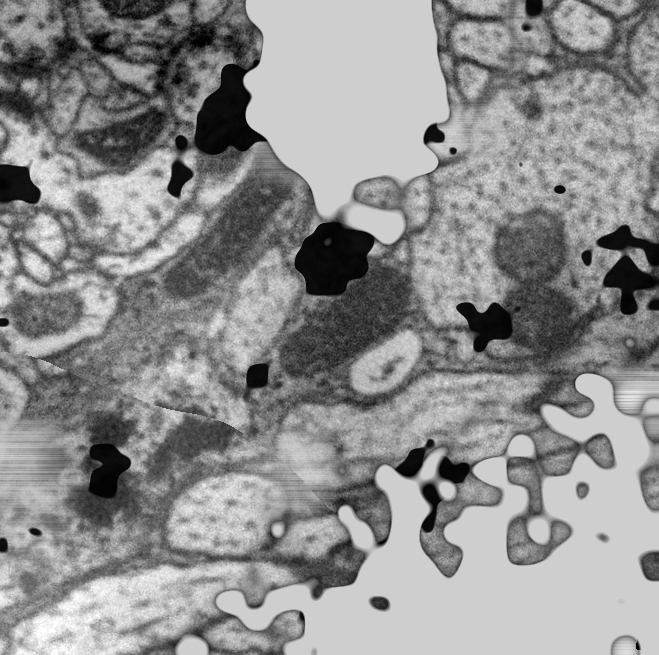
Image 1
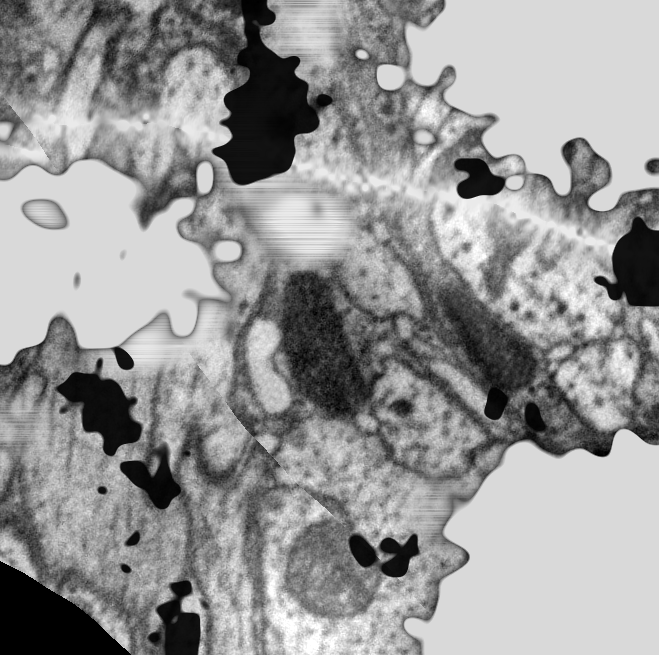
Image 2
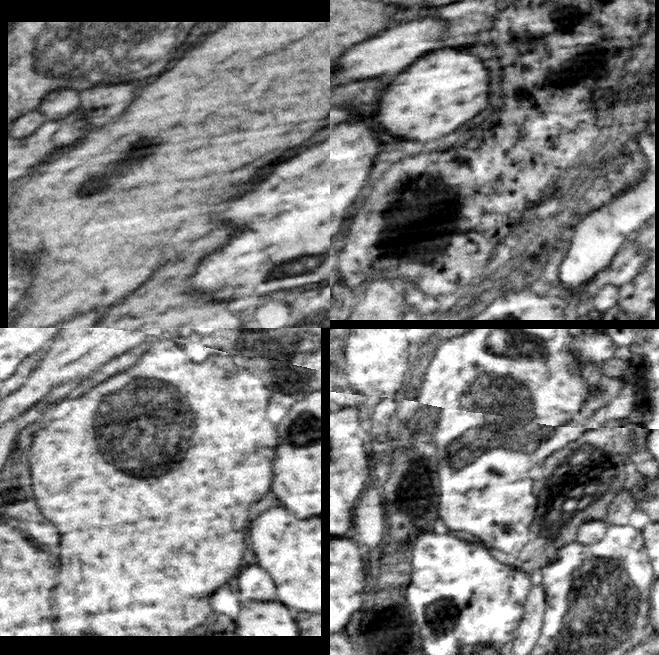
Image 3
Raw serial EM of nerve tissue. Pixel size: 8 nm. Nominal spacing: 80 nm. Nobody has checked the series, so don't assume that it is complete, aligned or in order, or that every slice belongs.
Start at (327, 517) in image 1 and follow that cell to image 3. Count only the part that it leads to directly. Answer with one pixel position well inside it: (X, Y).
(395, 50)

